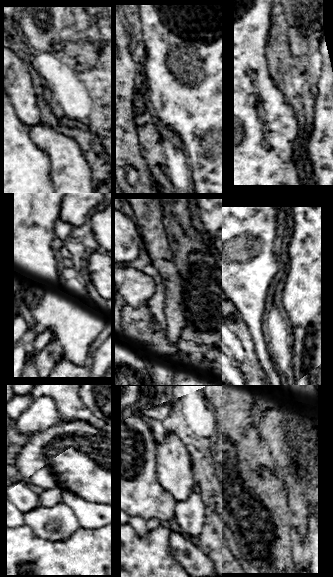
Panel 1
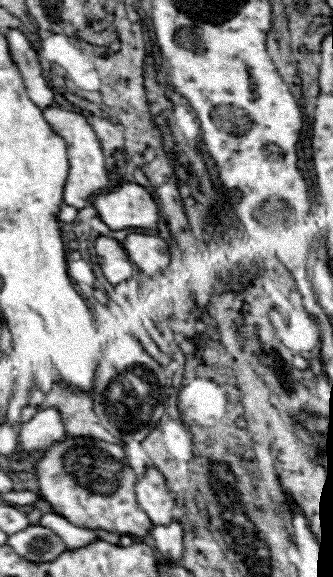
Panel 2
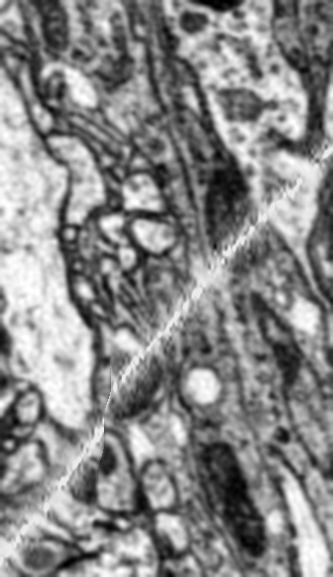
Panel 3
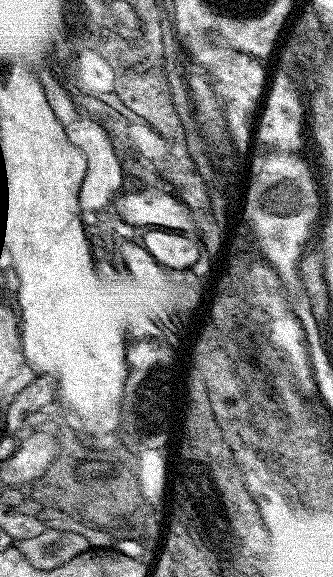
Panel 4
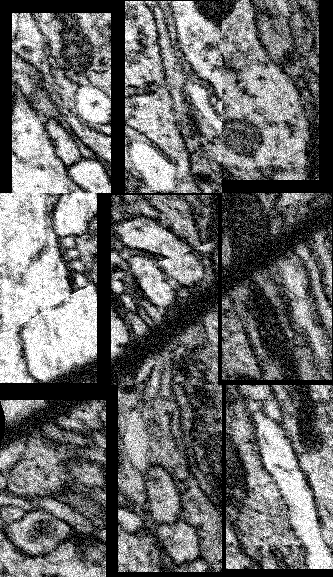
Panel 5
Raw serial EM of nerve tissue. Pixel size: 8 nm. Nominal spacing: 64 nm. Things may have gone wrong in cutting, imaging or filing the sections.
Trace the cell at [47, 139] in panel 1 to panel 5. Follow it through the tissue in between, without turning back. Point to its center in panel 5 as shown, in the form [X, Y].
[80, 202]

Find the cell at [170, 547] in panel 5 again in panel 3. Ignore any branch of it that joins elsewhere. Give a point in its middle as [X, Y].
[169, 529]

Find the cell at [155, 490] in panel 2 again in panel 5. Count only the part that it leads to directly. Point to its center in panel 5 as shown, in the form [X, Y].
[165, 499]

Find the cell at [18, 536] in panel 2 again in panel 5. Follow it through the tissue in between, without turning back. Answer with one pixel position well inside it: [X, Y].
[39, 532]

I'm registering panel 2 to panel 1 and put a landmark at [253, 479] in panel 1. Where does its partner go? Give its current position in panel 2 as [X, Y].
[251, 510]

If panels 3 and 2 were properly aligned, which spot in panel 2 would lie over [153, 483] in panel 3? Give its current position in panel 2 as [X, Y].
[154, 500]

